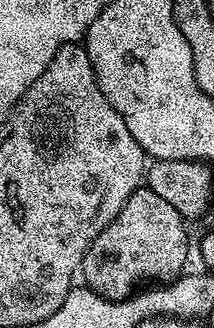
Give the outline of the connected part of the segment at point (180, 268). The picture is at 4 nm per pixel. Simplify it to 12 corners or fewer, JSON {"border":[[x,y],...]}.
{"border":[[141,186],[99,233],[80,269],[103,298],[175,281],[185,219]]}

